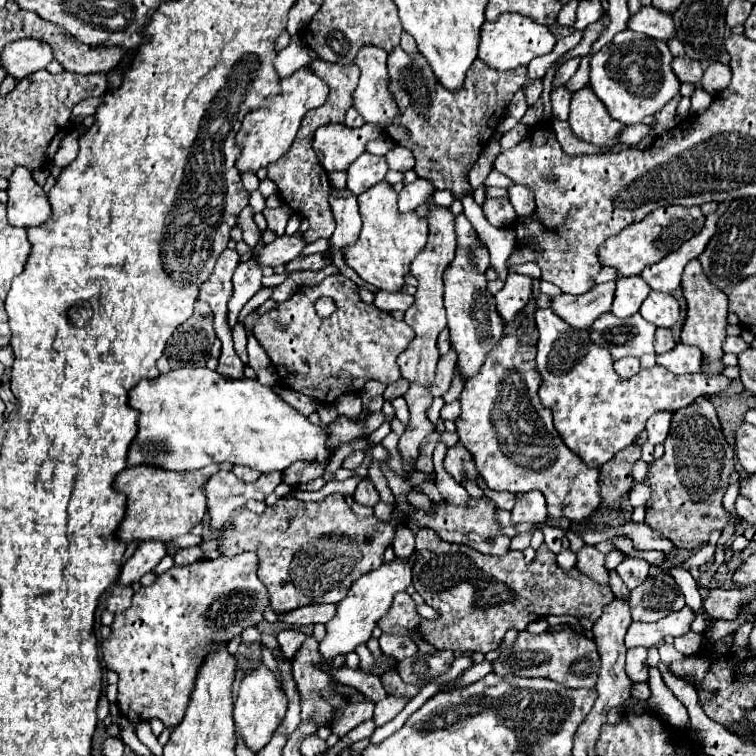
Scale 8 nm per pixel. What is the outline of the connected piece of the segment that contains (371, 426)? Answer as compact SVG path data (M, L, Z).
M382 412L379 413L374 413L373 415L370 415L367 417L366 422L365 422L365 428L364 431L366 434L370 435L373 433L380 425L384 422L391 422L394 419L387 419Z

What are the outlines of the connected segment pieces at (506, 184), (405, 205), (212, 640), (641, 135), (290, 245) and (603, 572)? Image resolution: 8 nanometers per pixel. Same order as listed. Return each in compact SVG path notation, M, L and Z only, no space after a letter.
M493 168L484 181L484 185L486 187L496 186L508 189L511 185L513 185L513 182L507 176L499 173Z
M417 179L409 185L405 185L399 191L399 211L407 213L407 211L415 211L419 205L423 205L423 201L435 191L435 187L427 181L427 179Z
M243 551L241 555L235 555L235 557L229 557L229 555L219 555L217 559L201 559L201 561L195 561L191 565L173 565L169 571L161 573L157 577L157 581L151 585L151 587L141 587L139 593L133 595L133 605L131 609L123 611L123 613L117 613L115 615L115 621L111 625L111 637L109 639L103 639L101 643L101 653L103 653L103 661L107 665L109 671L115 671L119 675L119 695L117 695L117 703L119 703L119 709L121 713L131 719L131 721L147 721L151 717L157 717L165 723L165 727L169 725L177 725L181 723L183 715L185 715L185 709L189 705L189 695L193 693L193 683L195 683L195 677L197 677L197 671L201 669L201 663L205 663L205 657L209 655L211 649L217 649L217 647L225 647L233 637L241 635L247 627L257 627L261 621L263 621L263 611L269 607L269 593L265 591L265 585L261 583L261 579L257 577L257 555L253 555L253 551Z
M639 123L639 125L629 125L629 127L625 127L625 129L621 131L621 137L619 137L619 139L621 139L625 145L639 145L641 139L645 139L645 137L649 137L649 135L655 135L653 127Z
M297 231L293 235L281 235L273 243L269 243L261 255L259 255L259 265L261 267L277 267L293 261L303 253L303 247L307 247L303 233Z
M585 545L579 553L577 553L577 569L595 579L601 585L609 585L609 569L605 567L605 555L599 553L595 547Z

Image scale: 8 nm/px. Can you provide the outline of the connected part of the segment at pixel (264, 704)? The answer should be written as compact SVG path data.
M263 663L253 669L243 681L241 681L241 687L239 687L239 695L237 695L237 701L235 701L235 709L233 709L233 719L235 719L235 731L245 739L247 747L257 753L259 749L263 749L273 731L277 729L277 725L283 721L285 717L285 711L287 711L287 695L281 687L281 683L277 681L275 673L269 671Z

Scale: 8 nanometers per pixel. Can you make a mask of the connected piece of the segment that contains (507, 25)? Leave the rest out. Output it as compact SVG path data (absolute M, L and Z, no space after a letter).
M505 13L495 23L485 23L481 27L479 59L497 71L513 71L517 67L529 65L529 61L539 55L551 53L555 45L557 45L557 37L549 31L547 25L541 25L525 15Z

